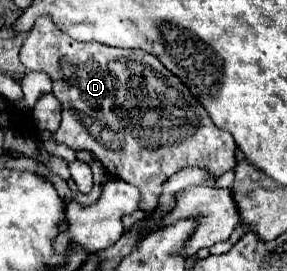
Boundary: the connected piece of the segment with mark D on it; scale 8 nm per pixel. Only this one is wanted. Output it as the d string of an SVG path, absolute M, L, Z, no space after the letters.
M39 17L21 45L21 63L27 67L27 71L47 73L53 79L53 95L63 105L61 127L55 133L39 131L39 139L55 139L73 151L91 151L111 177L123 179L141 191L139 209L145 213L155 209L159 189L163 189L163 181L167 181L167 177L173 173L185 167L199 167L207 169L207 173L213 177L221 177L237 163L237 147L233 137L213 125L199 101L169 69L165 69L155 55L137 49L109 47L103 43L79 43L59 31L51 17Z

